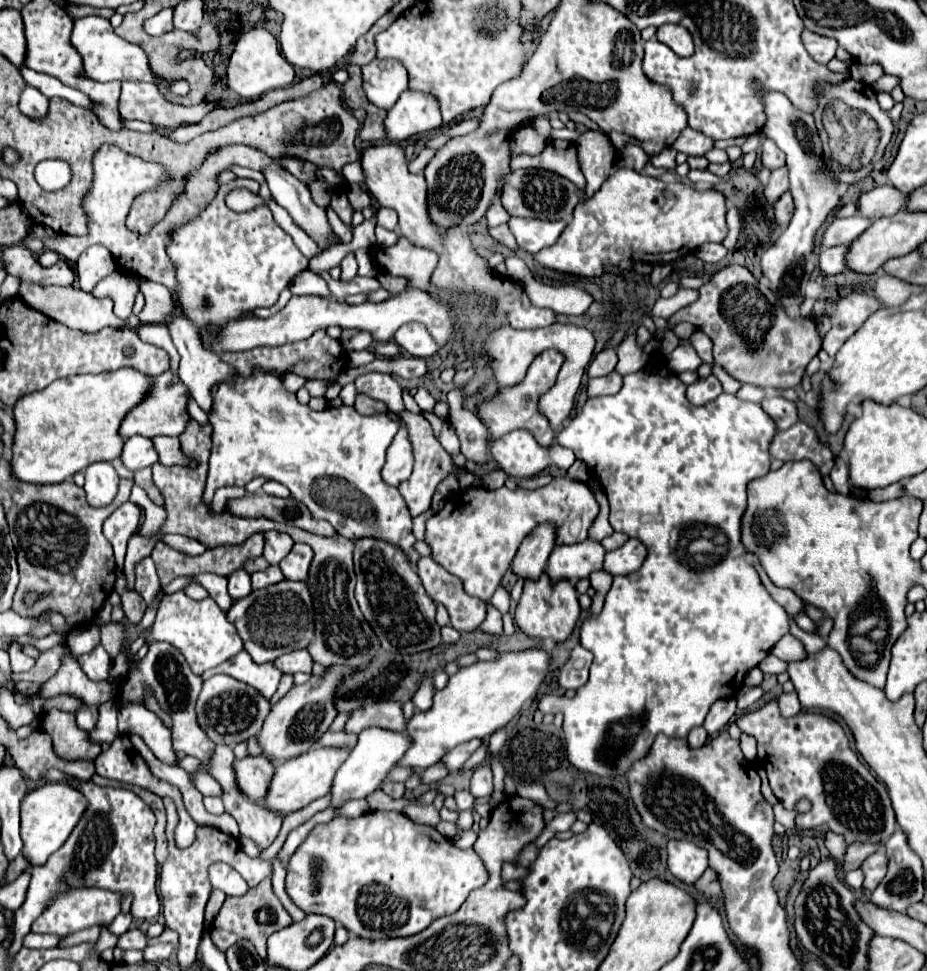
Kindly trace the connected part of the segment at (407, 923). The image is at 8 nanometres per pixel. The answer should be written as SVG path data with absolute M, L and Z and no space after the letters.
M368 810L366 814L362 814L360 818L344 818L344 816L334 816L328 822L316 824L310 834L306 836L306 840L296 848L296 852L290 858L290 866L288 866L288 874L286 874L286 892L292 898L292 902L302 908L306 914L324 914L328 918L332 918L334 922L340 922L350 934L360 936L360 938L368 938L368 940L380 940L380 938L404 938L404 936L412 936L416 932L422 932L424 928L428 928L428 924L432 924L436 918L446 916L446 914L454 914L464 900L468 898L468 894L474 888L480 888L482 884L486 884L484 880L488 880L488 872L480 860L480 856L468 848L468 850L460 850L456 848L446 836L442 836L436 828L426 826L426 824L414 824L408 816L404 816L402 812L376 812L376 810Z

